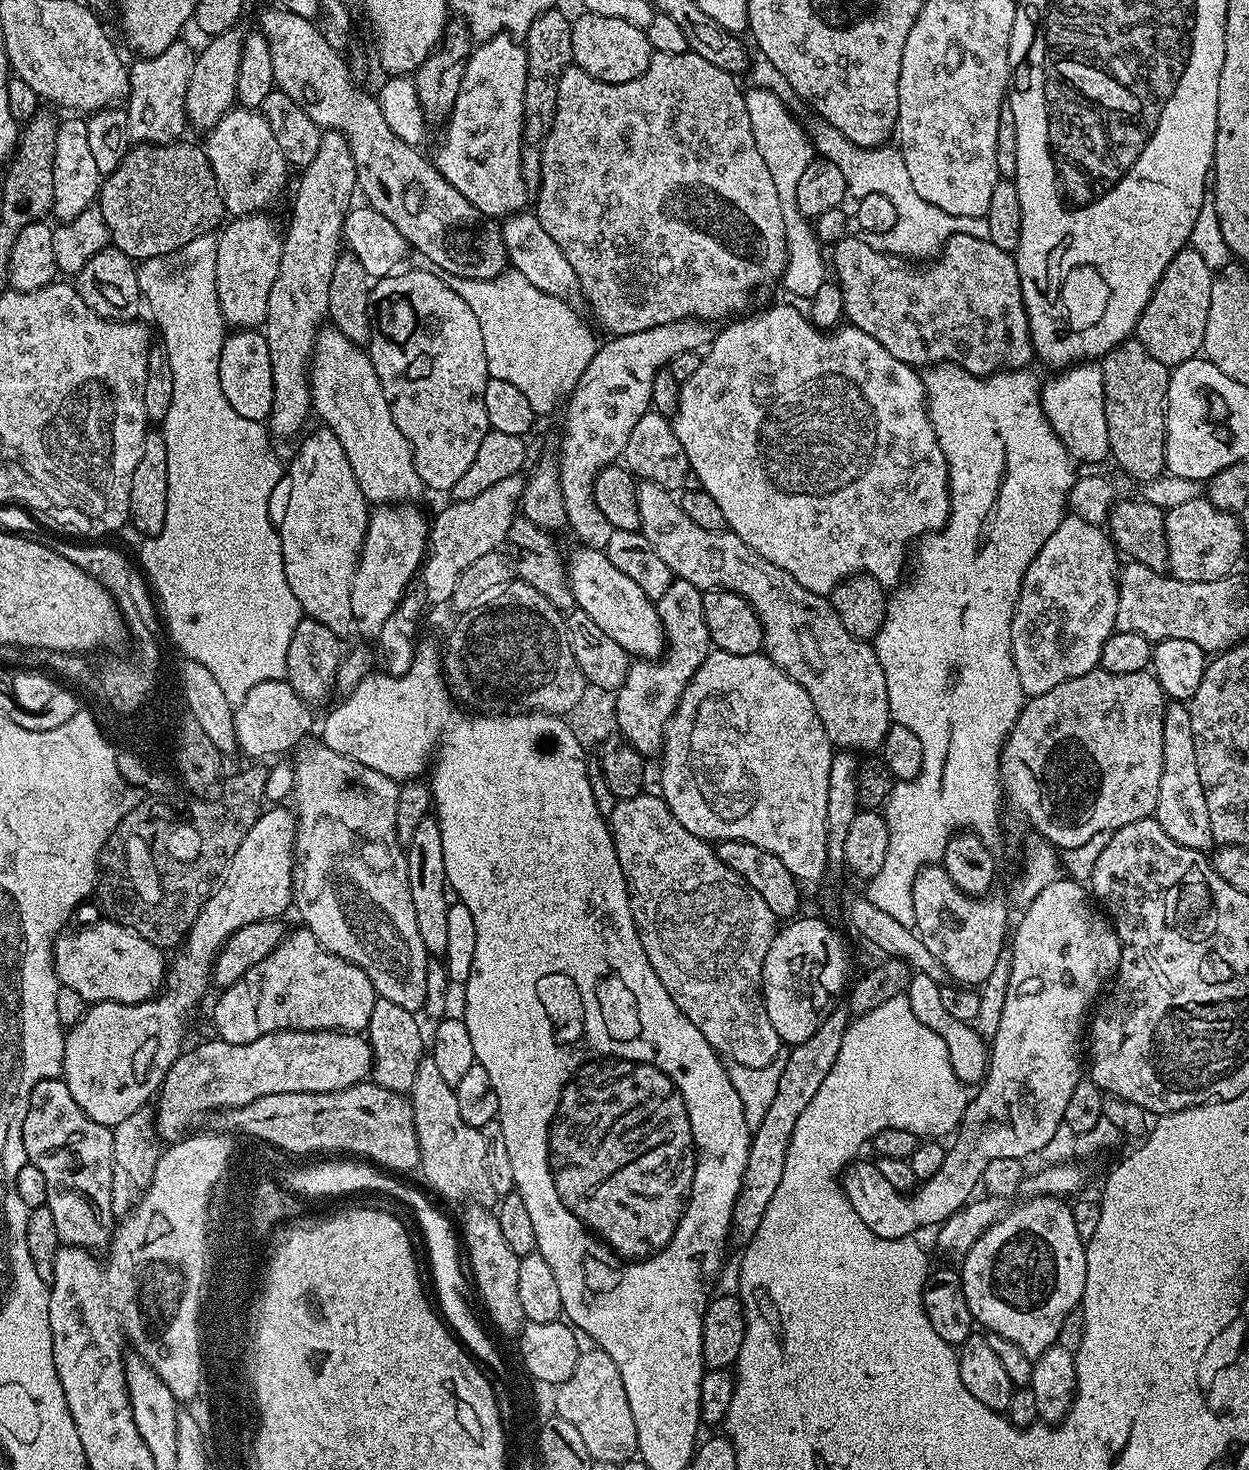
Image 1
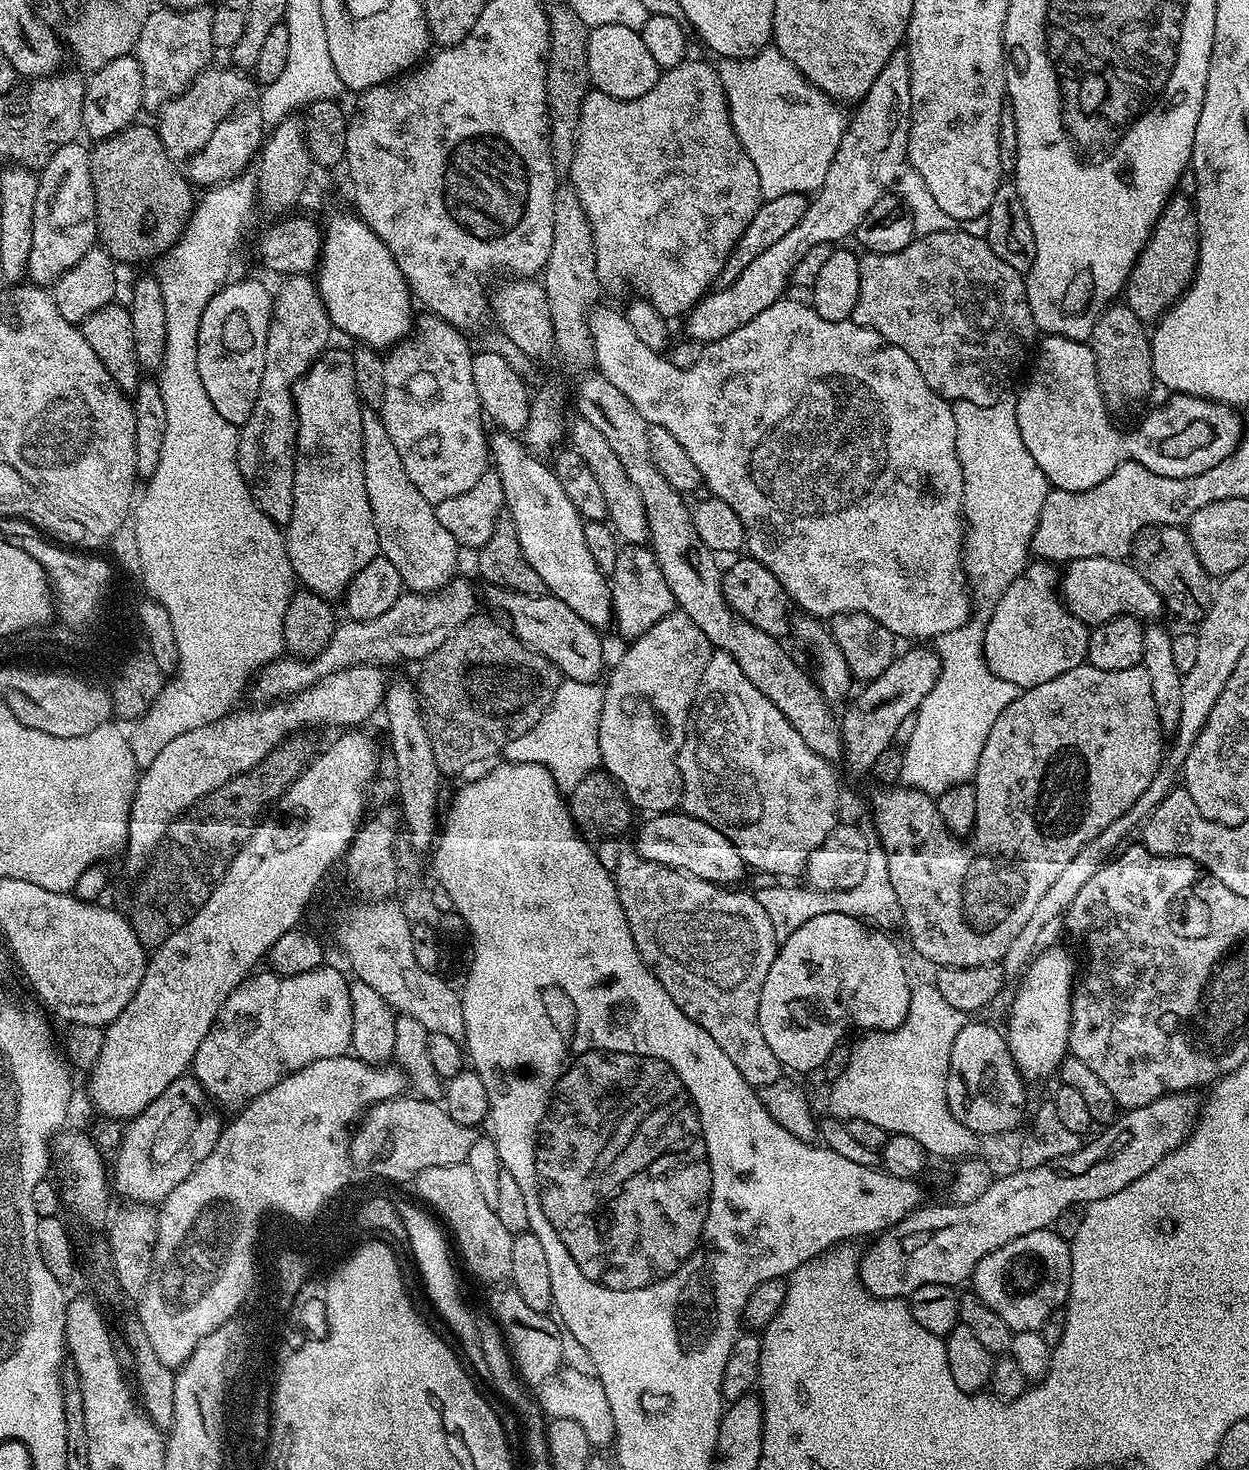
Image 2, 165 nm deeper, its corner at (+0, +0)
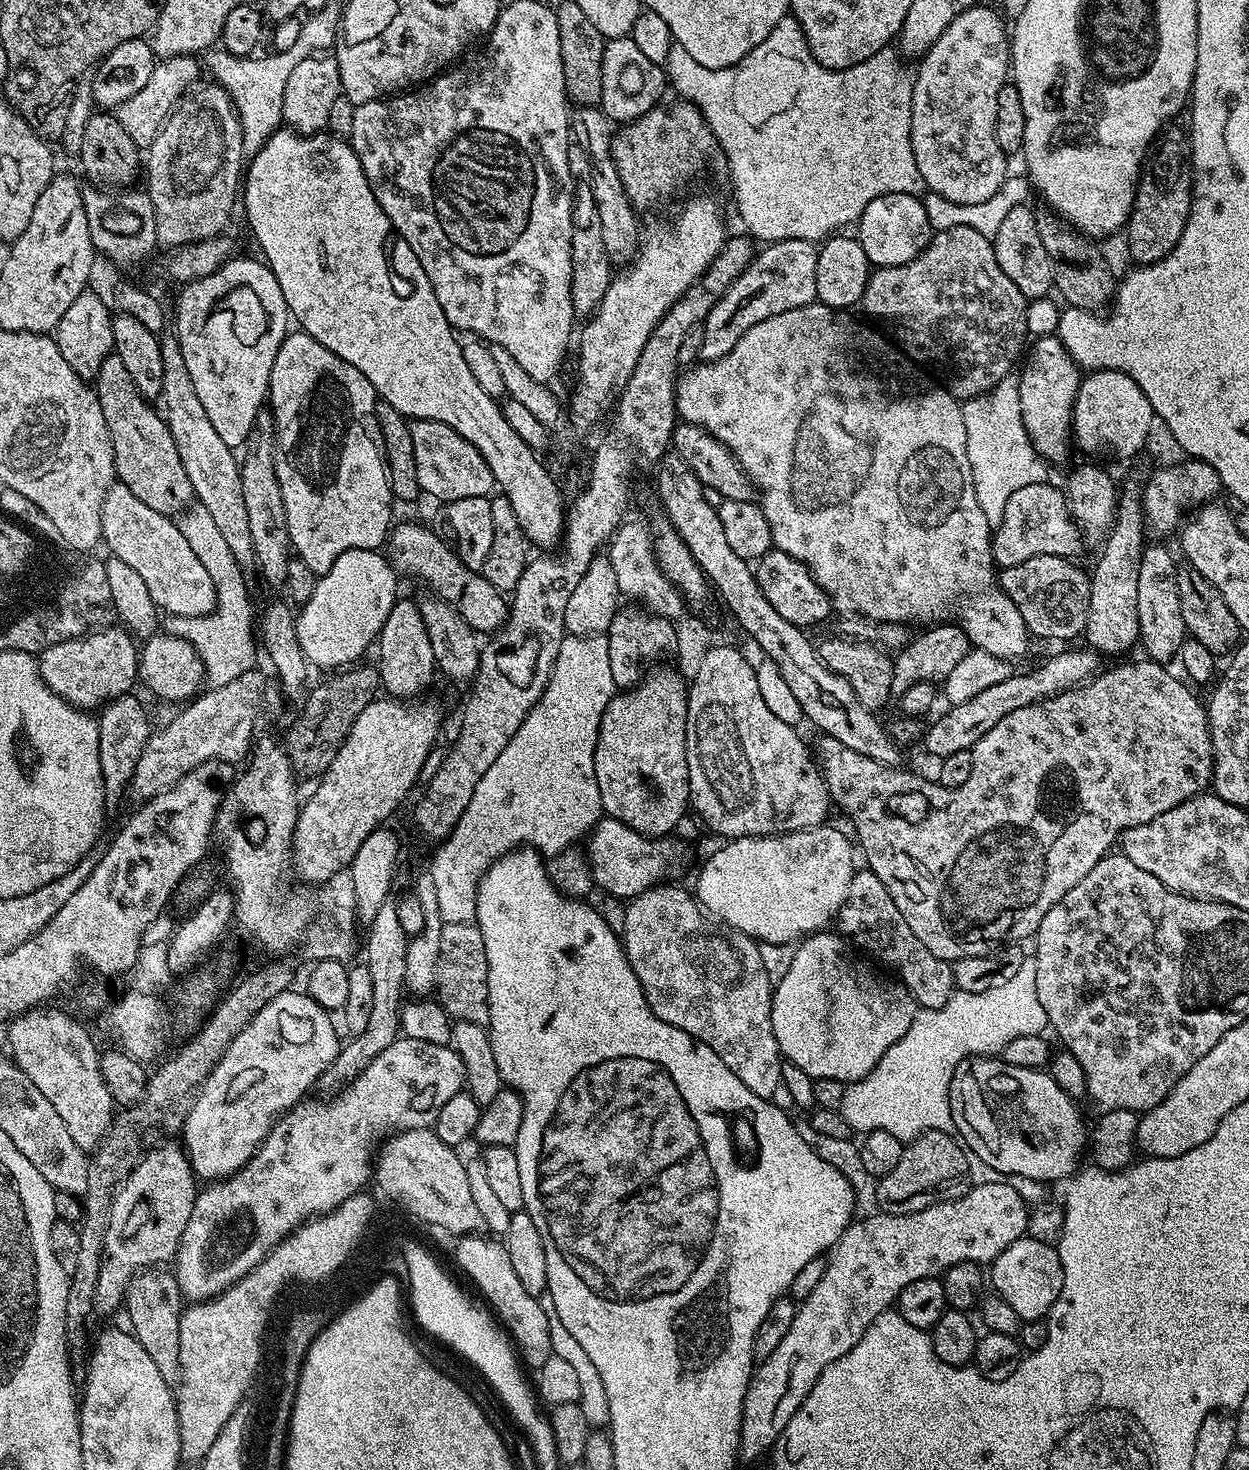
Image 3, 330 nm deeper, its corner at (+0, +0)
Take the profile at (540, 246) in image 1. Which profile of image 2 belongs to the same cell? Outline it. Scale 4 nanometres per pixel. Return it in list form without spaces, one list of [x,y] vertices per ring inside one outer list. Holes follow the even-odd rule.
[[[788,299],[776,300],[774,306],[762,310],[758,318],[750,318],[750,322],[734,330],[734,334],[726,334],[726,338],[705,344],[702,358],[698,358],[698,362],[689,368],[674,366],[667,355],[647,347],[634,334],[623,311],[615,312],[612,308],[597,306],[588,317],[590,334],[594,338],[595,367],[599,375],[604,376],[617,390],[622,390],[630,402],[634,402],[634,410],[638,410],[649,425],[662,426],[670,430],[674,438],[678,438],[682,450],[686,450],[694,466],[698,466],[702,484],[709,488],[711,495],[730,505],[738,518],[742,518],[747,555],[762,562],[762,566],[766,566],[766,570],[778,578],[789,601],[804,611],[801,613],[812,618],[831,618],[843,612],[861,612],[882,622],[882,626],[886,626],[886,630],[893,632],[897,638],[909,636],[912,642],[928,642],[958,630],[973,615],[973,601],[962,567],[966,543],[964,475],[956,449],[952,404],[930,390],[926,378],[922,378],[922,370],[918,370],[914,358],[910,358],[906,350],[889,344],[876,329],[863,328],[852,323],[851,319],[830,322],[819,316],[805,301],[803,304],[800,300]]]

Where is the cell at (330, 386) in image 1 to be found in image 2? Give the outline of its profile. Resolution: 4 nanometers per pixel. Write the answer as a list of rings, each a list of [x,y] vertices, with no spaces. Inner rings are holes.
[[[368,410],[363,413],[363,418],[360,433],[364,447],[366,494],[370,498],[378,530],[380,556],[391,562],[394,570],[398,570],[401,585],[407,591],[421,594],[439,592],[457,575],[456,559],[461,549],[454,534],[438,522],[435,507],[422,498],[422,490],[410,482],[410,474],[406,474],[406,466],[402,466],[402,458],[398,458],[398,450],[394,442],[390,442],[390,435],[386,434],[379,415]]]

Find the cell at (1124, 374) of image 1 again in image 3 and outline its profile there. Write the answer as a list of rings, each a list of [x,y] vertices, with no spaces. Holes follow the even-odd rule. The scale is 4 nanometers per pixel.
[[[1040,206],[1035,209],[1037,218],[1038,235],[1042,238],[1042,243],[1046,246],[1046,254],[1050,254],[1050,262],[1052,263],[1052,283],[1055,291],[1064,295],[1064,304],[1073,308],[1081,308],[1093,314],[1099,313],[1105,306],[1111,305],[1115,294],[1117,277],[1112,277],[1112,272],[1107,268],[1108,260],[1104,257],[1104,252],[1099,248],[1097,241],[1093,237],[1085,236],[1083,232],[1079,232],[1073,228],[1067,220],[1057,216],[1055,212],[1047,207]]]

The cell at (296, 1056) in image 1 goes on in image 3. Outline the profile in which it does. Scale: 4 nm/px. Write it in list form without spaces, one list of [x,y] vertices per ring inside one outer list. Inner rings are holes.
[[[176,1142],[149,1147],[116,1190],[108,1215],[104,1250],[100,1253],[98,1288],[94,1290],[97,1313],[112,1312],[123,1305],[124,1293],[137,1272],[167,1265],[175,1257],[182,1230],[190,1222],[190,1210],[194,1210],[198,1177],[192,1171],[187,1152],[179,1143],[172,1143]]]

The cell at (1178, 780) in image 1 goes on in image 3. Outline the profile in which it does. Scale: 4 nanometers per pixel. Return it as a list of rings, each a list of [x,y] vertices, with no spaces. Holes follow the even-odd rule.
[[[1149,543],[1142,554],[1142,566],[1138,566],[1138,626],[1139,643],[1143,646],[1143,655],[1157,662],[1175,661],[1180,655],[1180,647],[1186,638],[1186,622],[1182,622],[1182,602],[1178,602],[1176,569],[1178,561],[1160,544]]]

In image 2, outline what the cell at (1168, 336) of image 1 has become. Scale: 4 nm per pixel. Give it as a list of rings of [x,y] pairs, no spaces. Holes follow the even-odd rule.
[[[1173,194],[1169,196],[1166,206],[1162,210],[1162,214],[1158,218],[1158,222],[1146,242],[1146,246],[1140,251],[1138,258],[1134,262],[1134,266],[1130,270],[1127,284],[1124,285],[1122,296],[1128,308],[1134,310],[1134,314],[1138,314],[1138,318],[1145,322],[1155,322],[1159,320],[1169,308],[1173,308],[1177,300],[1179,300],[1180,295],[1183,294],[1187,288],[1192,287],[1192,279],[1196,277],[1196,263],[1200,257],[1198,214],[1196,213],[1196,205],[1193,197],[1191,195],[1180,195],[1181,194]]]

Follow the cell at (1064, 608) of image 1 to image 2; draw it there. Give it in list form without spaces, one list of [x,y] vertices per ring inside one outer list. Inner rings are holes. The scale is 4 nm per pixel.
[[[1052,562],[1029,563],[1024,573],[1000,593],[991,605],[992,617],[986,620],[984,658],[988,669],[1022,690],[1050,682],[1050,678],[1074,670],[1088,658],[1089,625],[1068,611],[1063,599],[1058,598],[1056,568]]]

